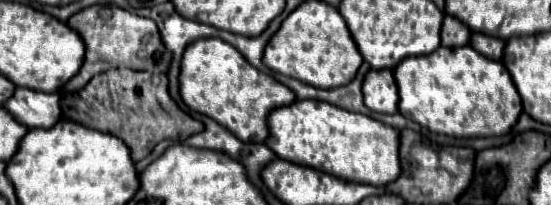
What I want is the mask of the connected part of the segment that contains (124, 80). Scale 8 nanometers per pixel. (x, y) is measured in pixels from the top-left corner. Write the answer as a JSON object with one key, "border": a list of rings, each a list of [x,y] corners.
{"border":[[[110,69],[102,75],[96,75],[78,93],[72,95],[60,93],[60,97],[62,97],[60,101],[62,117],[98,129],[102,133],[120,137],[130,147],[134,161],[142,161],[162,139],[184,141],[192,133],[204,129],[200,121],[192,119],[186,111],[182,111],[172,101],[168,93],[168,81],[162,79],[160,83],[154,83],[152,73],[142,73],[132,69]]]}

